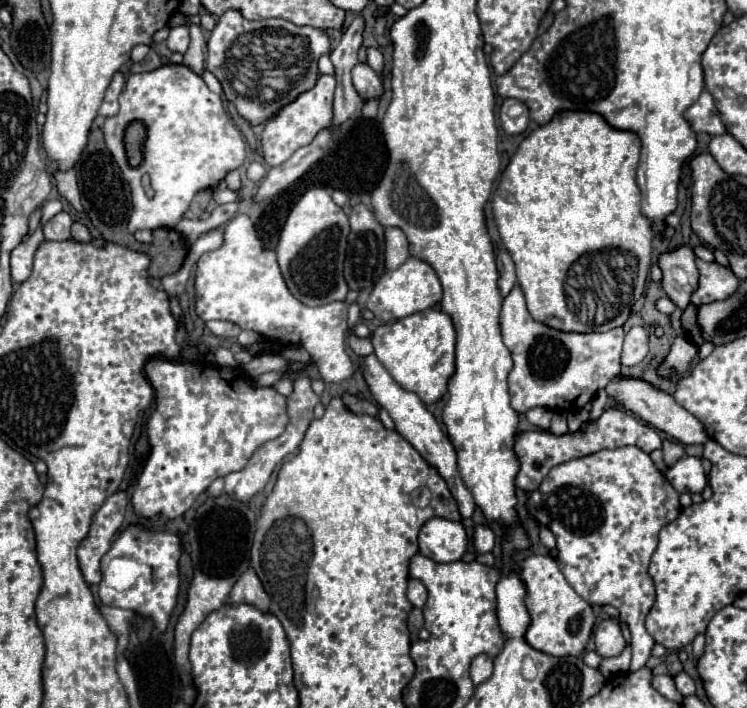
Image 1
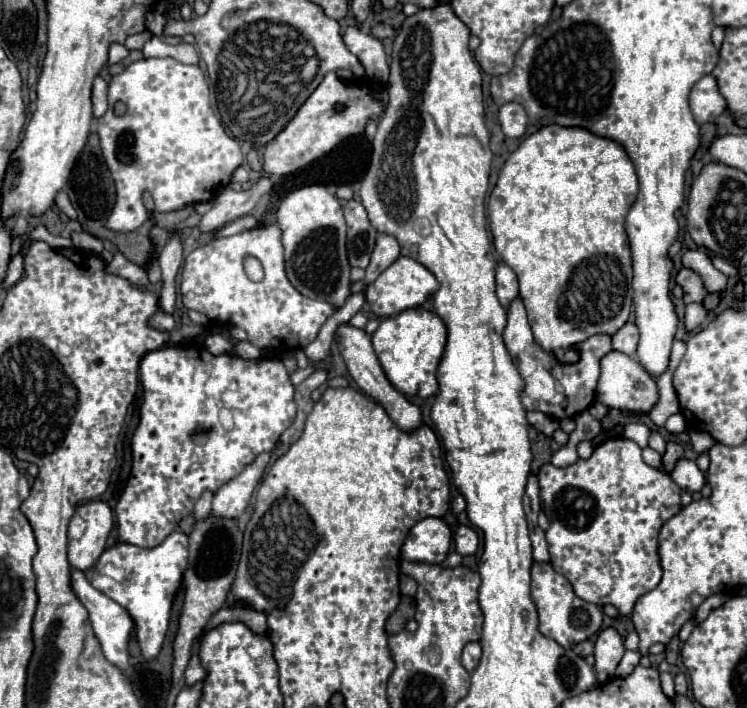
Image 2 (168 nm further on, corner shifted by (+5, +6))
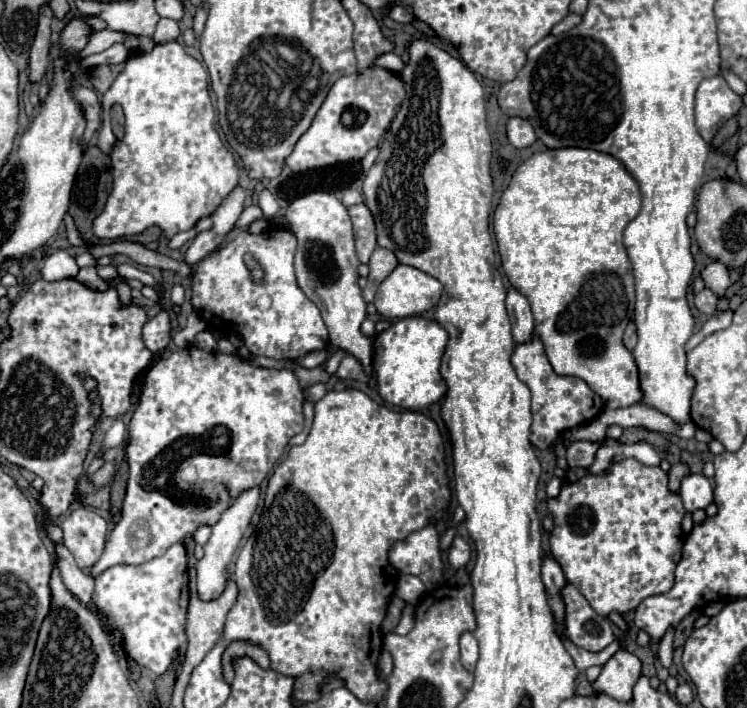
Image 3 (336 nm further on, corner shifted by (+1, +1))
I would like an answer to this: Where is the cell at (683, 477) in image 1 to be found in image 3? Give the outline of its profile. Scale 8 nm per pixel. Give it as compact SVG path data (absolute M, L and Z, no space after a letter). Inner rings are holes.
M688 475L682 479L680 497L684 503L684 509L688 513L694 513L696 509L706 509L712 501L712 485L704 475Z

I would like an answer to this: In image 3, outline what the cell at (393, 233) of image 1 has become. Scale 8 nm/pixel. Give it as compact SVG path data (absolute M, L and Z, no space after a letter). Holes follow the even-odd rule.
M378 247L378 249L372 253L370 263L368 263L368 267L370 267L368 285L366 285L366 289L364 289L364 299L366 299L366 301L372 301L378 285L394 271L396 265L398 265L398 261L396 261L396 257L394 257L394 253L392 253L390 249Z

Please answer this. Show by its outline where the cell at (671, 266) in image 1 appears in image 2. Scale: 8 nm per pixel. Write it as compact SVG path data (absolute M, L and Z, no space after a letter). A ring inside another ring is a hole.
M680 268L676 274L676 284L684 290L684 302L702 302L706 296L702 278L698 274L694 274L694 270L690 268Z

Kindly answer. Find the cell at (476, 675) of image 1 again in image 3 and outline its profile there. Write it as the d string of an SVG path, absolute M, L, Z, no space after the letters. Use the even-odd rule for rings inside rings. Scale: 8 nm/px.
M468 631L462 633L462 637L460 637L460 661L462 661L464 669L468 669L468 671L474 671L476 661L478 661L478 641Z

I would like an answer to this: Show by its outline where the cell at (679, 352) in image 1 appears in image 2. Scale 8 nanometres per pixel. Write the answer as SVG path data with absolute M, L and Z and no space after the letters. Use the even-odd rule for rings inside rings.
M686 304L686 314L684 314L684 326L686 332L698 330L706 320L706 310L702 304Z

